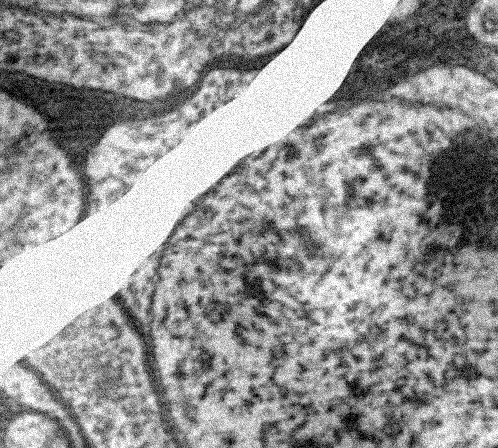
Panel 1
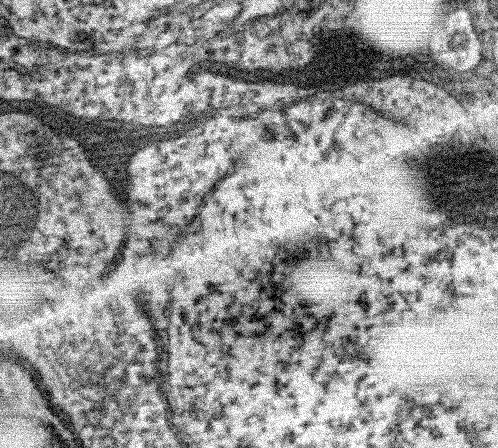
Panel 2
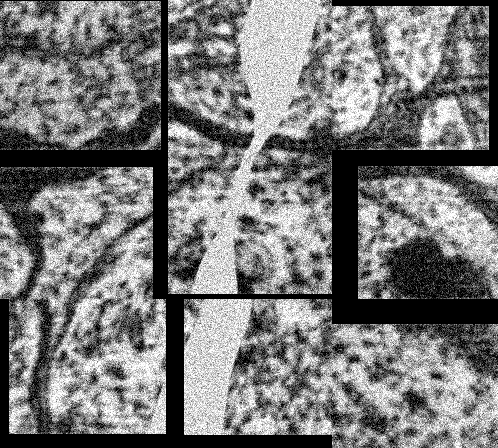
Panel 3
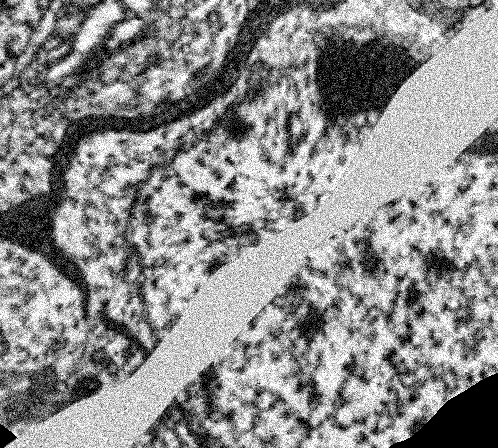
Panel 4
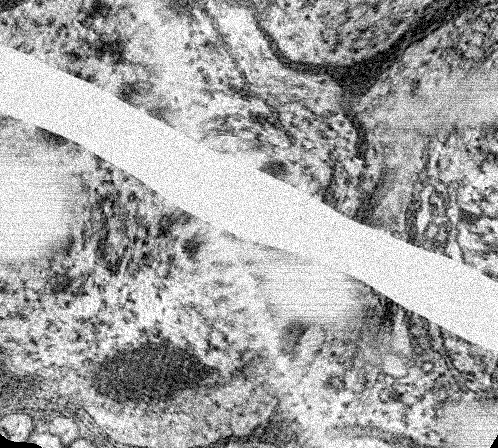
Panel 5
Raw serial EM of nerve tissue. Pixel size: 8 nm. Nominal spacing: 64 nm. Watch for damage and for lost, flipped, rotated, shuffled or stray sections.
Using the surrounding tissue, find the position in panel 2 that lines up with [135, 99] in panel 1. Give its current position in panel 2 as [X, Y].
[153, 123]

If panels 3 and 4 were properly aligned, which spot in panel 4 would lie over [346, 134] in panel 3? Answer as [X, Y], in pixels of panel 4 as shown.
[234, 30]

